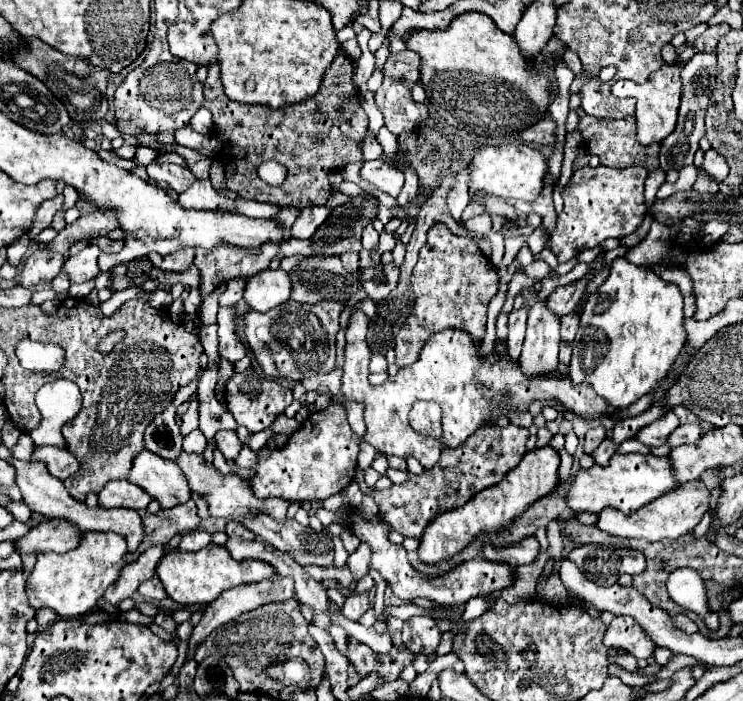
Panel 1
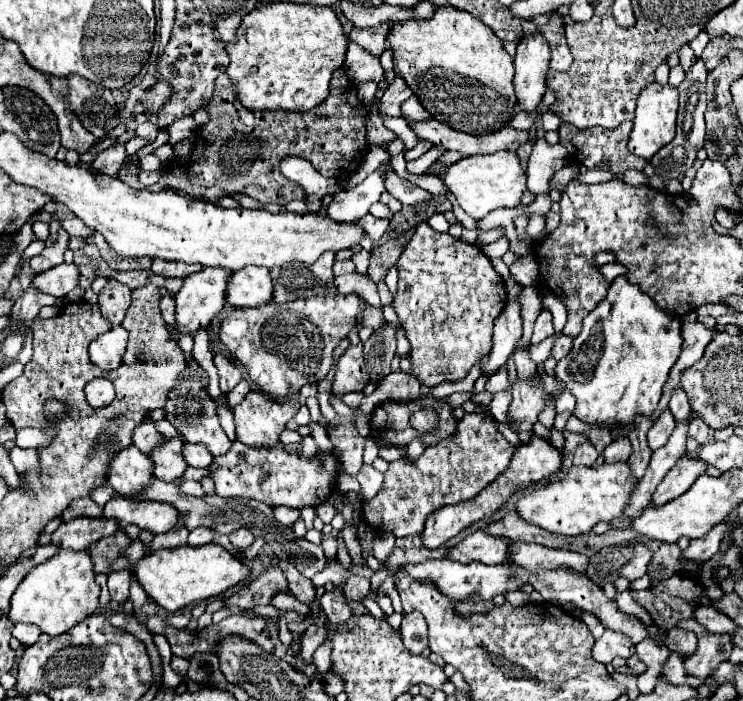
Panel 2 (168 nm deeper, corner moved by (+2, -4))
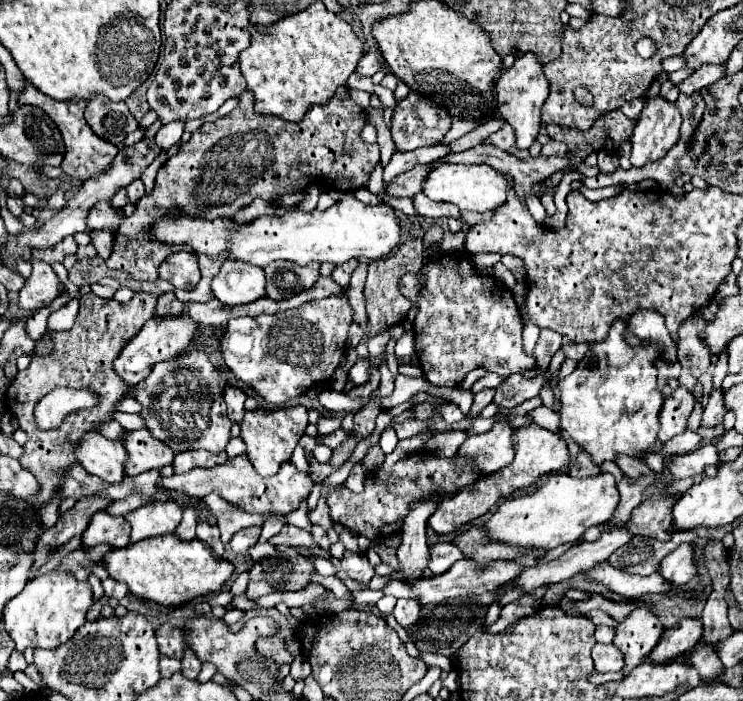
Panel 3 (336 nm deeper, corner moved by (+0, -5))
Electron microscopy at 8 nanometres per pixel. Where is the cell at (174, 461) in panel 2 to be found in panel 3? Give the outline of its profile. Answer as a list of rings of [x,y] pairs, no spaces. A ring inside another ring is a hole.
[[[147,429],[127,431],[121,435],[121,443],[129,455],[129,461],[125,461],[127,475],[139,475],[141,471],[161,469],[173,463],[175,453],[159,439],[153,439]]]

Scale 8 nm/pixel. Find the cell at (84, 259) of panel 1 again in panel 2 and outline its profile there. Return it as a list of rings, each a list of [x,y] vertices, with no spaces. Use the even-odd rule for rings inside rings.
[[[61,264],[47,272],[33,276],[31,282],[37,290],[45,294],[53,294],[57,298],[65,298],[75,286],[79,286],[79,268],[77,264]]]

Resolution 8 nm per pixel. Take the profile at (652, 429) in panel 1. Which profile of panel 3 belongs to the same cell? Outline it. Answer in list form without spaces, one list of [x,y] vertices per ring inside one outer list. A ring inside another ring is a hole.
[[[677,387],[669,397],[665,397],[665,403],[661,407],[659,415],[659,441],[667,443],[675,435],[683,433],[687,429],[687,419],[695,407],[695,397],[689,389]]]

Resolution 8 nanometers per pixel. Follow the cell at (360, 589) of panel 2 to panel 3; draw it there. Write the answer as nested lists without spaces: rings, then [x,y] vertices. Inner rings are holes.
[[[347,551],[341,559],[341,569],[357,583],[369,583],[369,579],[375,575],[374,567],[369,565],[367,557],[361,555],[361,553],[353,553],[353,551]]]

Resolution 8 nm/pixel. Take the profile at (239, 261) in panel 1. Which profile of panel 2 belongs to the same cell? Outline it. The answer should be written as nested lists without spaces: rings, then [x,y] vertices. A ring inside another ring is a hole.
[[[203,268],[191,278],[185,278],[183,288],[177,292],[177,328],[173,334],[195,334],[199,328],[205,328],[215,314],[227,304],[225,290],[231,270],[223,268]]]

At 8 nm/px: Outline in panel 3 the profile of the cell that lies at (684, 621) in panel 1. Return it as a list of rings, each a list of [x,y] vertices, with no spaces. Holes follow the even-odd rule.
[[[703,645],[703,647],[699,647],[697,651],[693,651],[691,663],[693,663],[693,667],[697,667],[697,671],[699,671],[699,675],[701,675],[701,681],[715,679],[715,677],[723,675],[723,671],[725,671],[723,663],[721,663],[719,657],[711,651],[709,645]]]

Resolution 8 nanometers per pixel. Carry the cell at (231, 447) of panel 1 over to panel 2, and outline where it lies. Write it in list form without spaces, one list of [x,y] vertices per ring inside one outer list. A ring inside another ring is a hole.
[[[193,378],[193,380],[181,380],[179,386],[175,386],[169,392],[169,400],[165,404],[165,410],[173,416],[179,416],[179,434],[189,440],[189,442],[201,442],[207,446],[207,450],[213,456],[221,456],[231,448],[231,440],[227,438],[227,434],[223,432],[217,412],[215,412],[215,404],[211,400],[211,396],[207,394],[207,384],[203,384],[203,380]]]

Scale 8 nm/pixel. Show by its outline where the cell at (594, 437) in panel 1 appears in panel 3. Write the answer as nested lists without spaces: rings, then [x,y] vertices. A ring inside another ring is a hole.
[[[579,451],[579,457],[575,459],[575,463],[567,469],[567,473],[571,477],[593,477],[593,475],[599,475],[601,469],[589,459],[589,455],[585,451]]]

